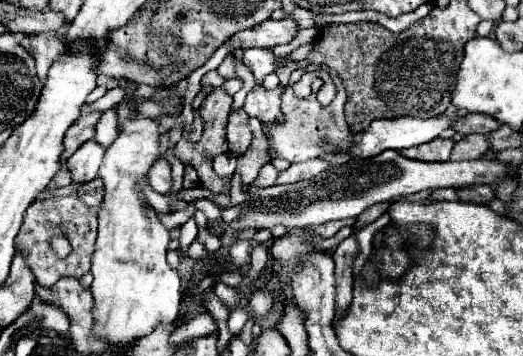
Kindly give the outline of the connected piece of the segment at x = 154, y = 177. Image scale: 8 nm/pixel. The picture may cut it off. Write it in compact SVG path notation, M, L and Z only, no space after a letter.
M158 159L154 165L152 165L152 171L148 171L148 183L150 187L156 191L156 193L162 193L166 195L170 191L170 185L172 185L172 177L170 177L170 165L166 159Z

